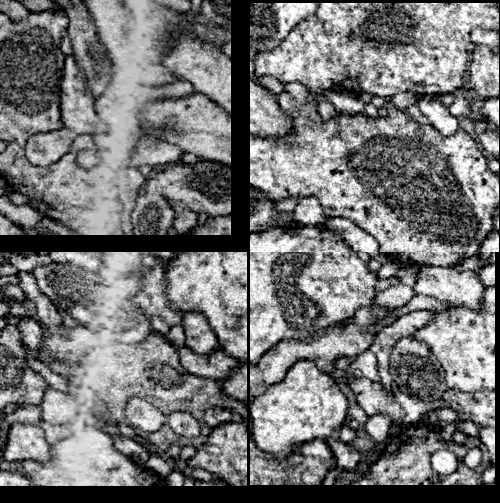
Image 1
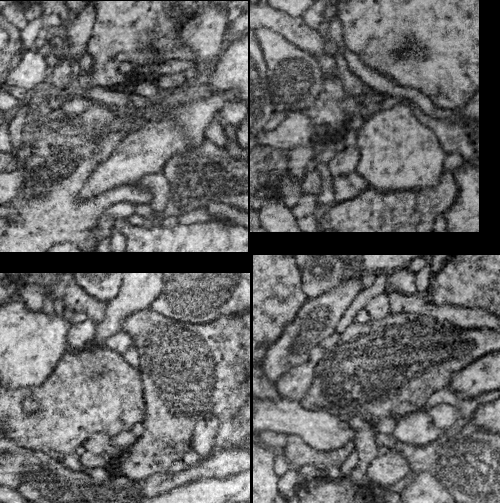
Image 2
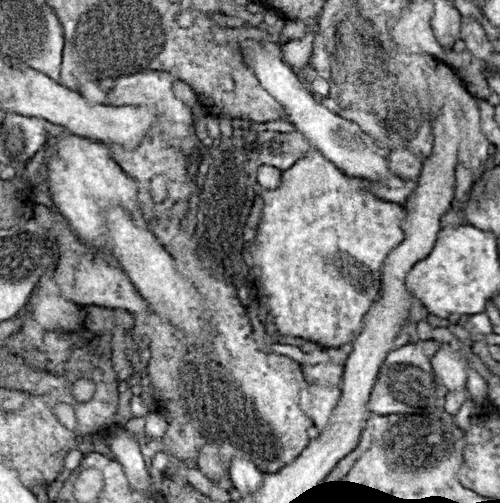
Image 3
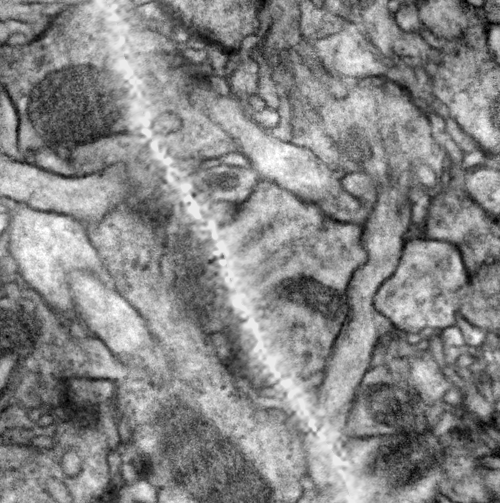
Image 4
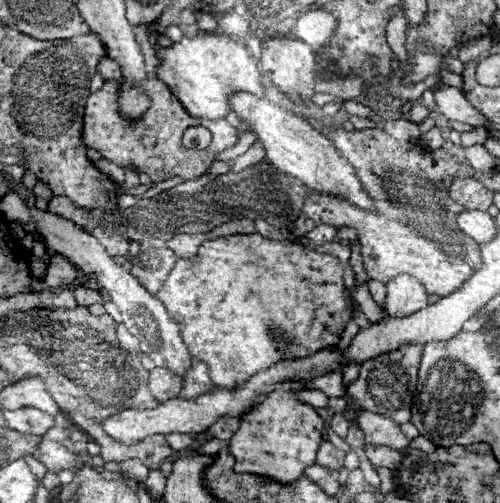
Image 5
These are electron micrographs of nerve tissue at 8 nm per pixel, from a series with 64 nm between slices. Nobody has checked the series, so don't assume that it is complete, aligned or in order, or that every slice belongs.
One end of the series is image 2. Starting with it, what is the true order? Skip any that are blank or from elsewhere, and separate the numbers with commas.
2, 5, 3, 4, 1

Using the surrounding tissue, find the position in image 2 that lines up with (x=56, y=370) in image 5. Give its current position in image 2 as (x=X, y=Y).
(x=400, y=379)

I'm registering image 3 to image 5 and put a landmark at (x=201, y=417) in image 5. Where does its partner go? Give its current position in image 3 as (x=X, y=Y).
(x=440, y=196)

